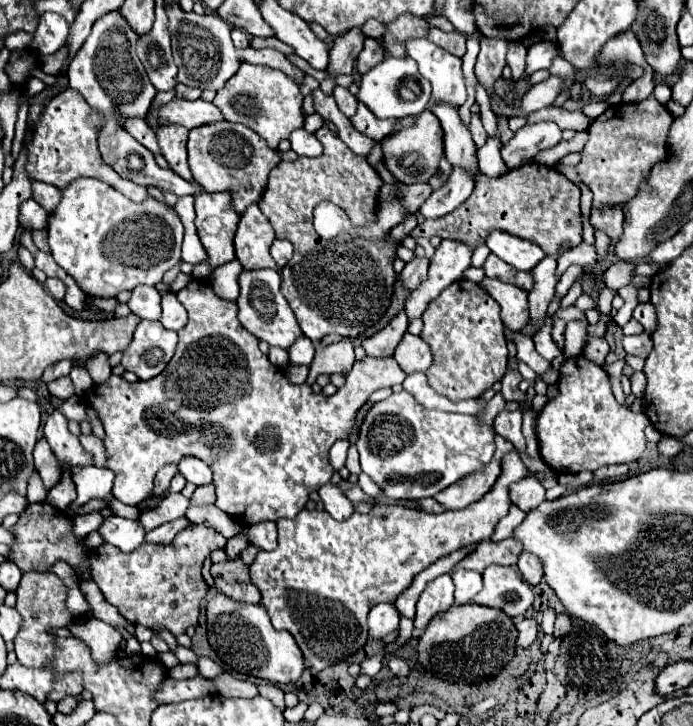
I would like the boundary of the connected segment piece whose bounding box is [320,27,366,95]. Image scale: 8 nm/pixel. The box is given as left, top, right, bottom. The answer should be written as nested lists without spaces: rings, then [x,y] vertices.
[[[358,27],[350,29],[348,33],[336,37],[334,47],[330,49],[330,63],[328,63],[328,77],[324,81],[320,81],[320,89],[326,95],[332,95],[334,87],[336,87],[336,75],[350,75],[352,67],[354,67],[354,57],[358,57],[362,43],[364,43],[364,35]]]

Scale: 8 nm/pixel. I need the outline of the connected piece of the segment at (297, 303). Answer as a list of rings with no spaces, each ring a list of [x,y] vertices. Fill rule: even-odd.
[[[328,127],[316,131],[324,151],[318,157],[298,157],[296,161],[280,161],[268,179],[266,193],[260,201],[262,213],[272,223],[278,239],[288,239],[294,245],[294,257],[282,269],[282,295],[296,313],[302,333],[320,341],[324,335],[338,333],[342,337],[358,337],[366,327],[374,325],[390,305],[394,287],[392,259],[398,243],[384,237],[376,243],[346,233],[332,241],[324,241],[312,227],[312,209],[328,199],[342,207],[354,225],[372,221],[376,195],[382,185],[380,175],[364,157],[356,157],[348,145]]]

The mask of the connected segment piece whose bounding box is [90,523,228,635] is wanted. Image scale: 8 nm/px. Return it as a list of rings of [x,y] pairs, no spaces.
[[[188,525],[182,529],[174,543],[168,547],[142,543],[132,553],[122,553],[114,545],[100,545],[90,557],[92,579],[108,603],[118,605],[118,611],[134,625],[166,627],[172,635],[180,635],[186,627],[196,625],[200,615],[200,601],[204,599],[208,585],[202,579],[202,561],[218,547],[226,545],[226,537],[212,527]]]

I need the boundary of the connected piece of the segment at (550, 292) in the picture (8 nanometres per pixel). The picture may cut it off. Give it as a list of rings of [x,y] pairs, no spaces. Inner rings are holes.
[[[566,244],[560,248],[560,253],[553,256],[546,256],[536,269],[532,269],[534,277],[534,289],[528,293],[528,303],[530,303],[530,319],[540,325],[550,301],[554,299],[554,287],[558,283],[556,279],[557,259],[568,249]]]

